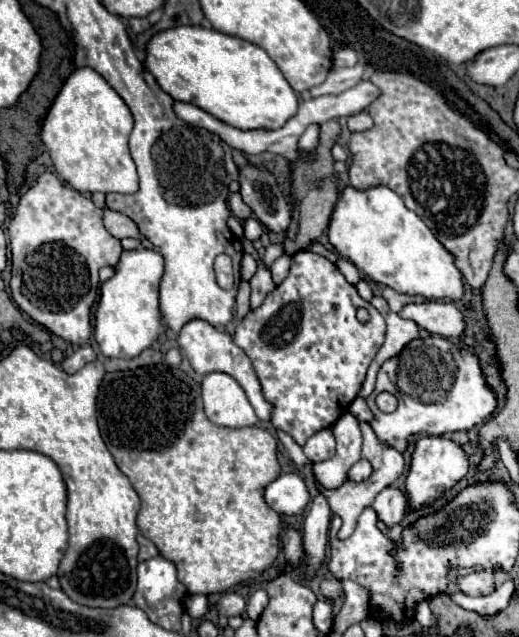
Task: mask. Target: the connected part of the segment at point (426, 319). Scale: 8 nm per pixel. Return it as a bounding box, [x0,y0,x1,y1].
[399,301,465,337]

